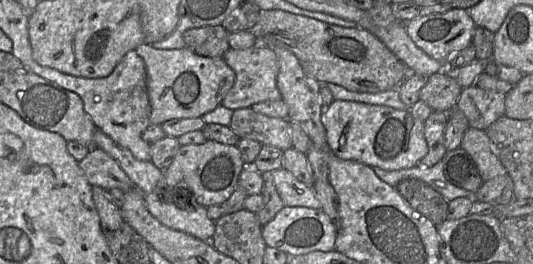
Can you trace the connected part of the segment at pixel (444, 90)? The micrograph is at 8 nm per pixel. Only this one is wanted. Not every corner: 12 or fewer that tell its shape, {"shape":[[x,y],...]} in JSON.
{"shape":[[444,71],[427,77],[420,100],[433,111],[456,108],[463,88]]}

